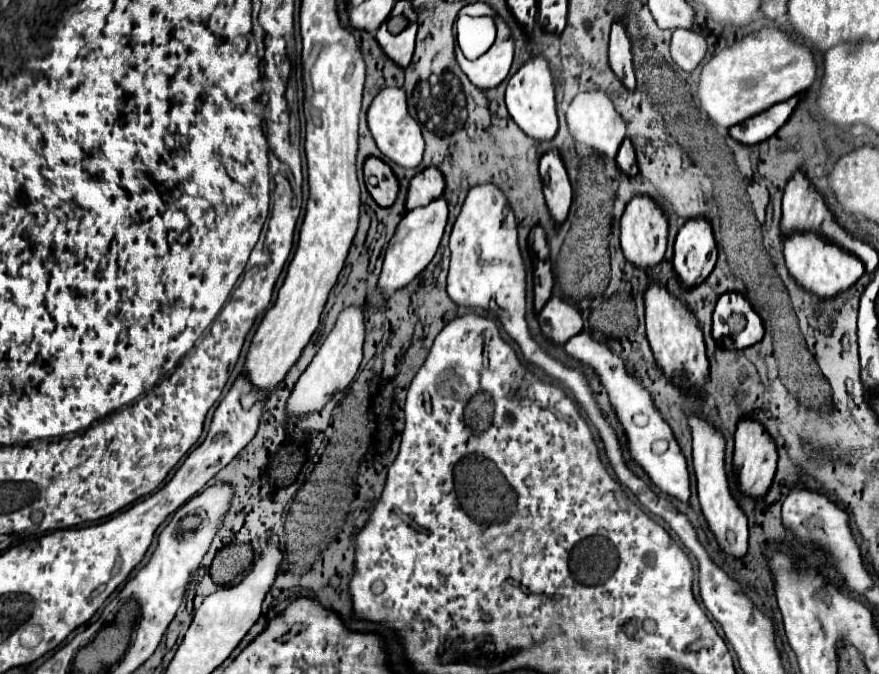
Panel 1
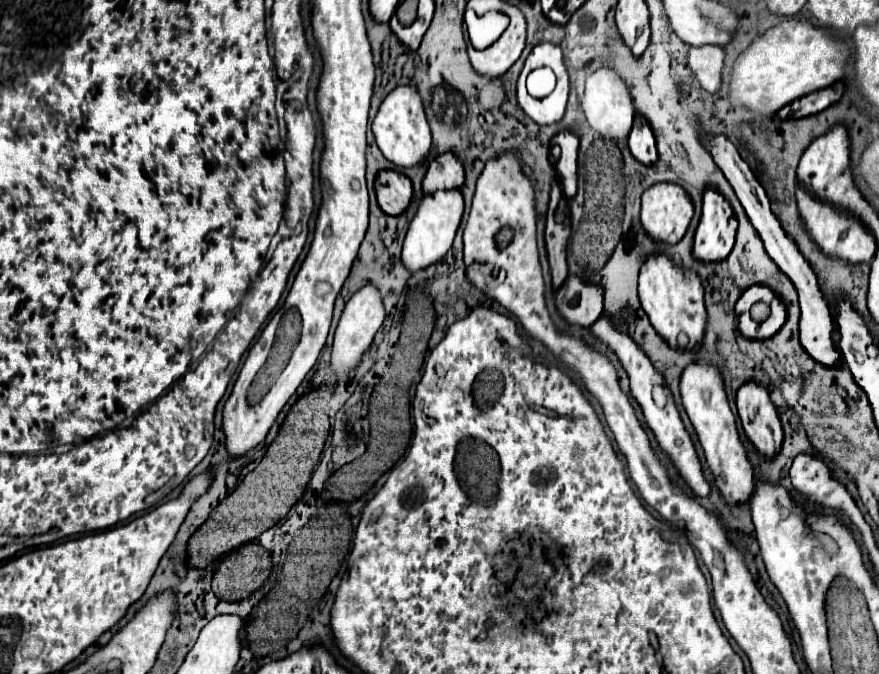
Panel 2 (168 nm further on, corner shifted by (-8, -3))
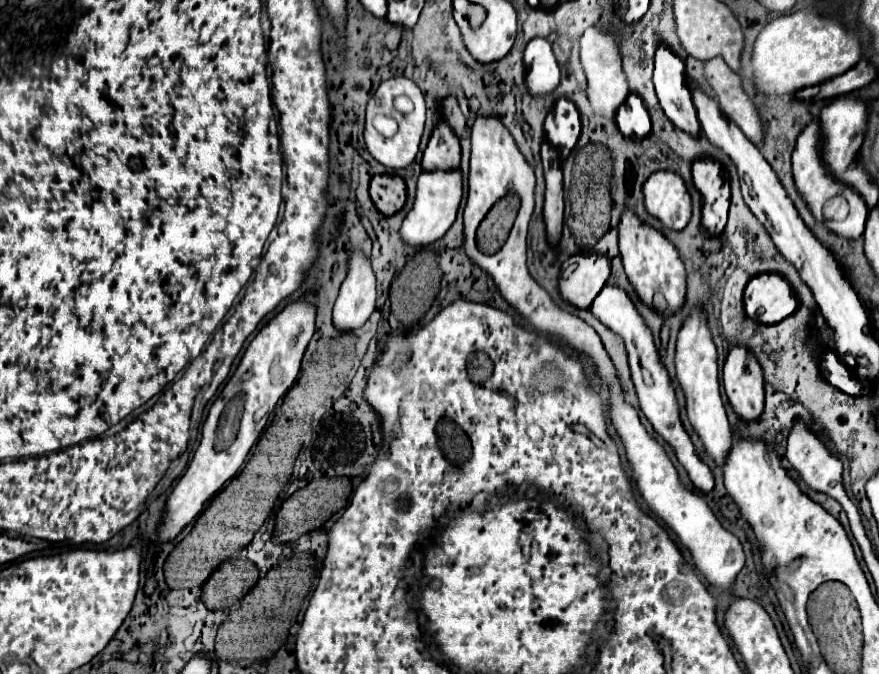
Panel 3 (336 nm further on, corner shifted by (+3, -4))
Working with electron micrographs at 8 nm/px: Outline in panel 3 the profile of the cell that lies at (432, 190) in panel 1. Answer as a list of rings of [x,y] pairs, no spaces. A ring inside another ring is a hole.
[[[438,123],[432,131],[428,147],[422,157],[422,167],[434,171],[440,167],[460,167],[460,141],[448,123]]]

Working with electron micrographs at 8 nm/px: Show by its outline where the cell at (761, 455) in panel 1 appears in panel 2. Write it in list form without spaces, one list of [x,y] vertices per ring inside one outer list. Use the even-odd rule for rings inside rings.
[[[755,382],[741,386],[737,392],[737,410],[743,430],[755,450],[763,458],[775,458],[781,452],[783,428],[769,400],[769,392]]]

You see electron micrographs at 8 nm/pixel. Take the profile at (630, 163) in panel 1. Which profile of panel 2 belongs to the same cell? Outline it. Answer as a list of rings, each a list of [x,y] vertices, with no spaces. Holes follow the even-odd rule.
[[[635,118],[633,130],[629,134],[629,150],[633,158],[645,166],[653,166],[657,162],[657,148],[655,148],[655,136],[651,126],[645,118]]]

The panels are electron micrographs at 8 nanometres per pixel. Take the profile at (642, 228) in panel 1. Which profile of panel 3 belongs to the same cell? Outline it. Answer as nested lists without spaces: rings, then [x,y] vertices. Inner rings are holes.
[[[676,171],[652,173],[644,183],[644,203],[670,229],[684,229],[692,217],[692,197]]]

